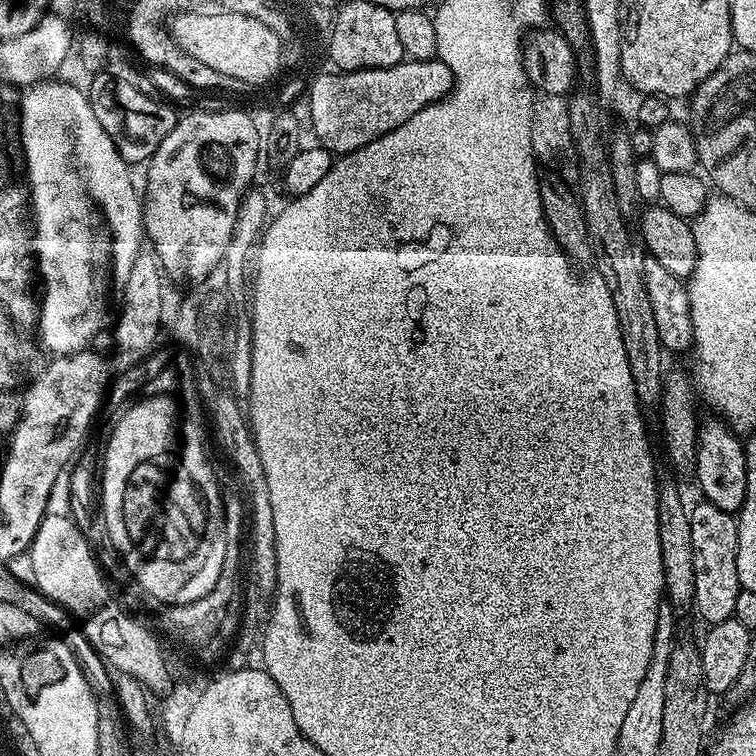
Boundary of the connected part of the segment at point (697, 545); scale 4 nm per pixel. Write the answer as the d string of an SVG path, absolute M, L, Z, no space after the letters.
M707 502L691 505L690 542L694 550L694 609L711 626L735 617L735 606L741 591L738 582L737 517Z

